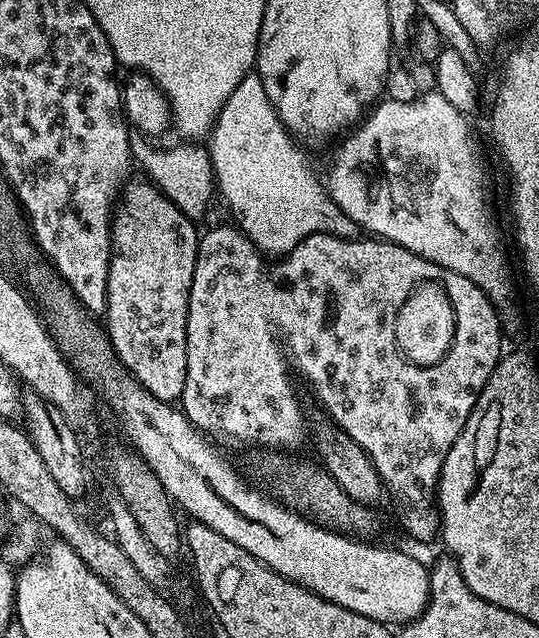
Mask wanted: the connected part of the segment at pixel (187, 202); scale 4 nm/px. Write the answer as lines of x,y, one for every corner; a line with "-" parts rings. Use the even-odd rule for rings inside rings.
138,129
130,132
130,152
134,161
148,173
149,180
155,184
159,190
178,210
193,222
199,222
200,217
205,213
209,203
210,195
214,193
212,182
212,171
209,160
202,150
195,151
190,147
172,147
165,155
156,153
147,143
147,136

